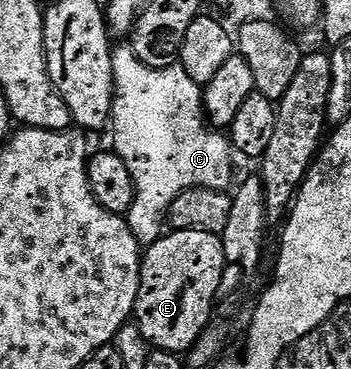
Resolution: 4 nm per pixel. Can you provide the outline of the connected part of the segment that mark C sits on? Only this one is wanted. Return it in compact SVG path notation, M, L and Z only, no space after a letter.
M126 43L117 46L113 54L112 149L124 159L132 171L132 183L136 183L136 199L125 219L139 246L149 247L163 236L172 203L184 191L231 188L236 157L229 136L211 127L204 116L203 86L197 85L181 64L153 69L140 63Z

